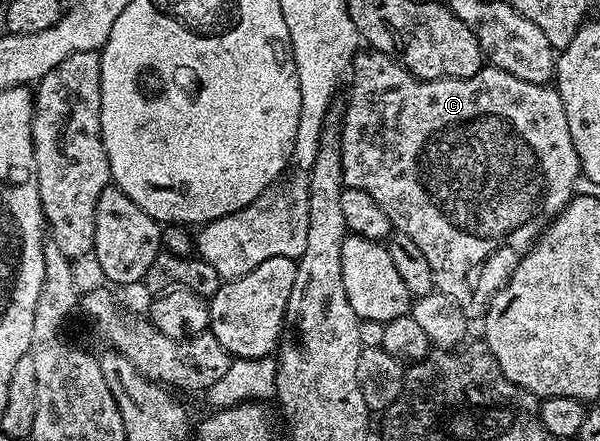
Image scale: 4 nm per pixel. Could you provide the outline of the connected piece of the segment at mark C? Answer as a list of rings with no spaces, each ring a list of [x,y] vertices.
[[[359,50],[354,53],[348,82],[349,80],[350,101],[345,101],[342,114],[343,185],[364,190],[364,194],[372,194],[380,210],[388,214],[391,225],[408,238],[412,238],[412,242],[420,246],[424,258],[428,258],[428,266],[432,266],[435,289],[452,298],[452,302],[456,302],[456,306],[460,306],[467,317],[481,317],[490,305],[494,293],[500,291],[508,282],[512,270],[516,270],[522,256],[538,239],[540,225],[552,223],[564,211],[568,201],[576,195],[574,183],[580,179],[578,155],[576,146],[572,146],[572,134],[568,134],[568,114],[564,114],[564,102],[560,102],[557,87],[524,82],[524,78],[516,78],[516,74],[493,66],[483,66],[475,76],[459,80],[418,80],[404,65],[397,64],[388,54],[373,50]]]

